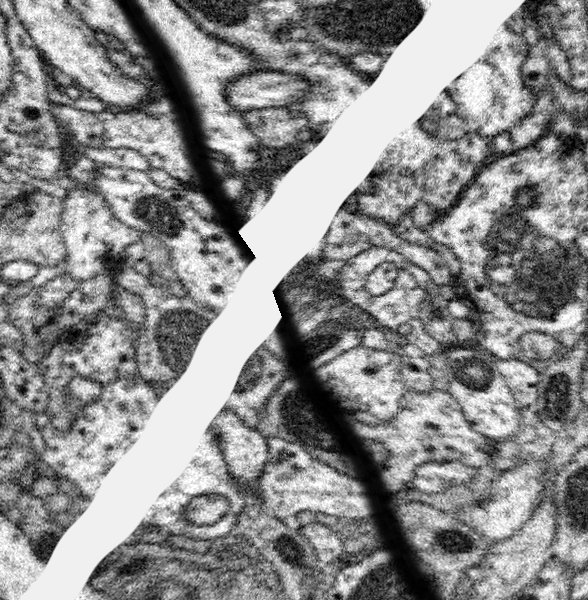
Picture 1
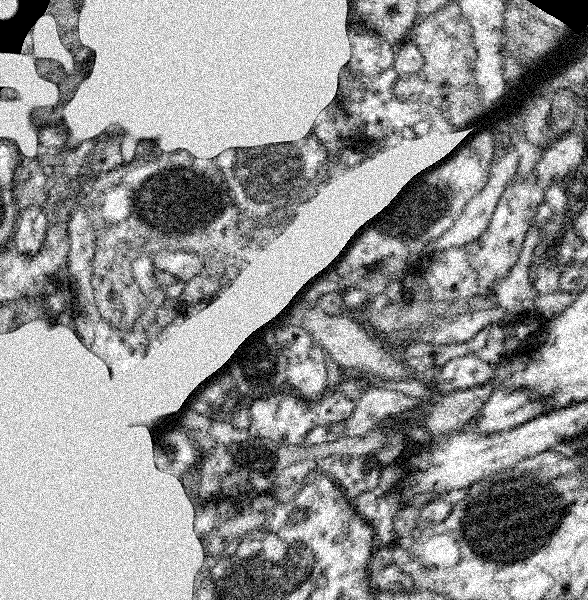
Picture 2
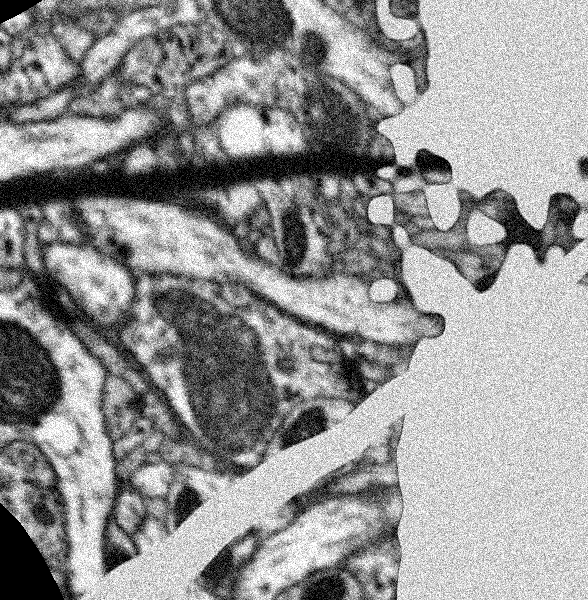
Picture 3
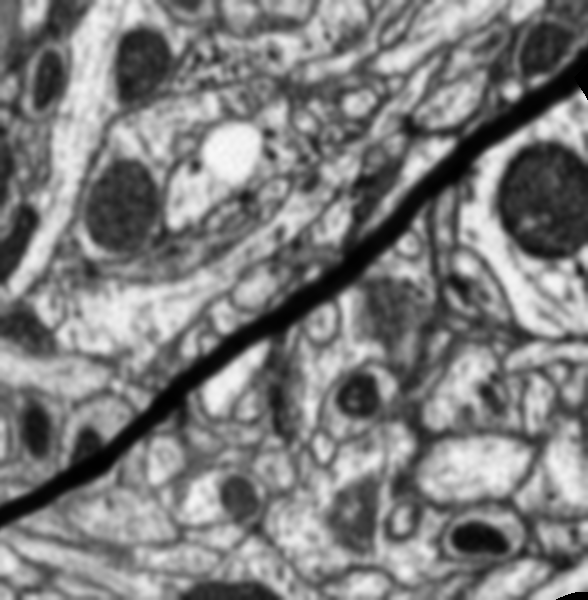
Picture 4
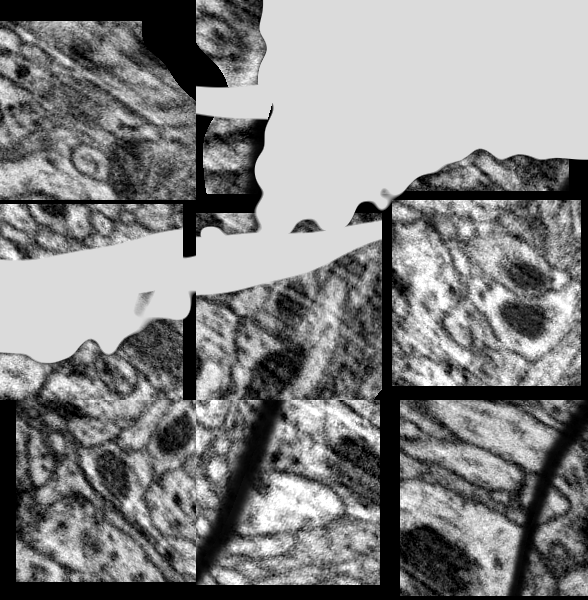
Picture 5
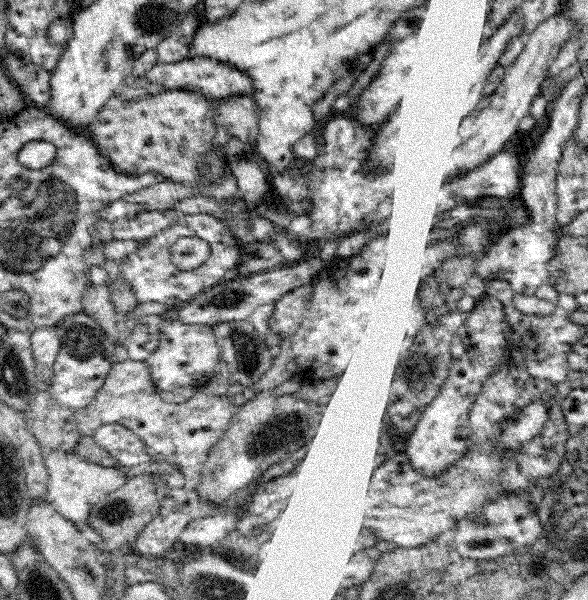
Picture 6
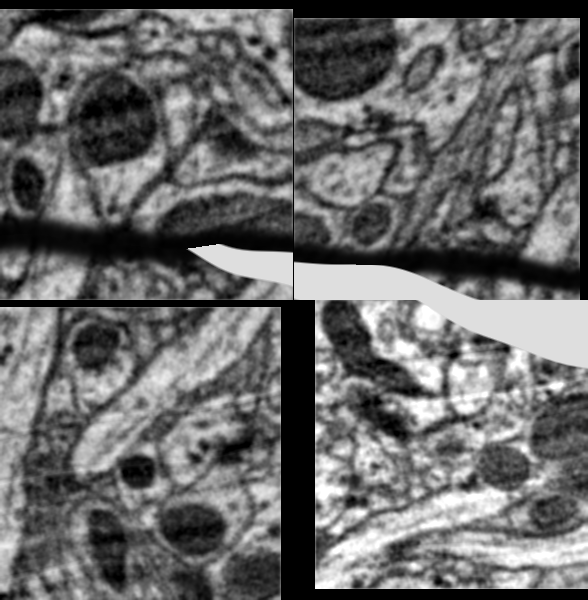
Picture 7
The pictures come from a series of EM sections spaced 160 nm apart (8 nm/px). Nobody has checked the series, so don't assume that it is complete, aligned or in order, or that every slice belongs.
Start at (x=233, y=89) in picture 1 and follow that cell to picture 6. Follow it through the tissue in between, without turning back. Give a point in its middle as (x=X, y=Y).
(x=213, y=80)

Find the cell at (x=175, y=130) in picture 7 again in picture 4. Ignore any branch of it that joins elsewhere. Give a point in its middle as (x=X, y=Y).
(x=531, y=357)

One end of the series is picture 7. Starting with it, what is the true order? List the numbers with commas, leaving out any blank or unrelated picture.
7, 3, 4, 5, 6, 1, 2

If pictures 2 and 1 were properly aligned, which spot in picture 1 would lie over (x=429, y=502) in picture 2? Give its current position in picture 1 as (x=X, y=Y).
(x=431, y=124)

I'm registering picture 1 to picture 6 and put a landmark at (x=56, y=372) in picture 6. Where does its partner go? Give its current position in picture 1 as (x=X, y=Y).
(x=508, y=407)

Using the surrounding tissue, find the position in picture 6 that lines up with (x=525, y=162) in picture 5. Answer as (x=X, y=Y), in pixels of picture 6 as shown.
(x=504, y=224)

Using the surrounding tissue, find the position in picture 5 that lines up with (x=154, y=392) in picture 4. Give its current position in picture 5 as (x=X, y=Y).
(x=425, y=224)

